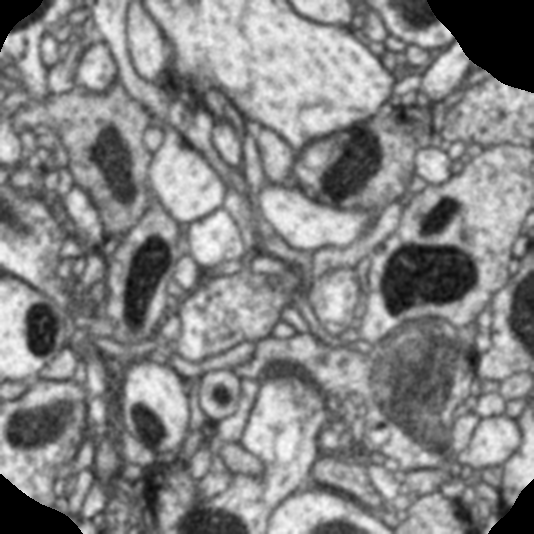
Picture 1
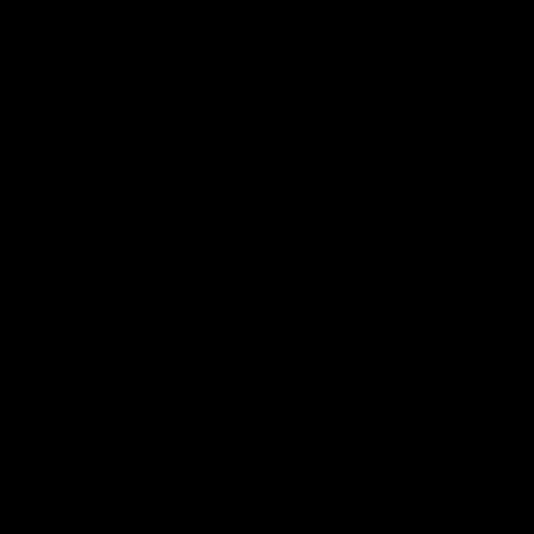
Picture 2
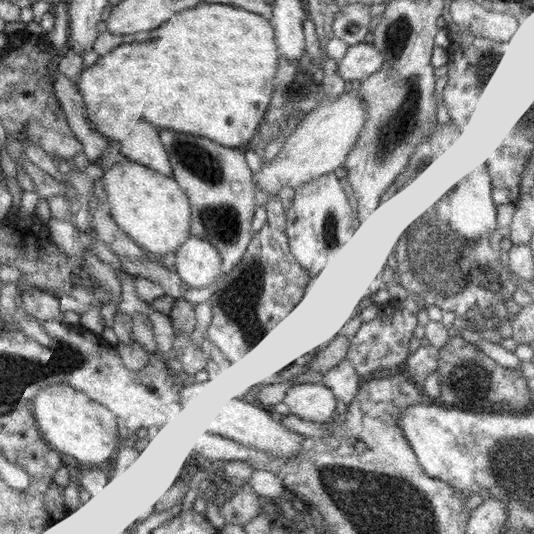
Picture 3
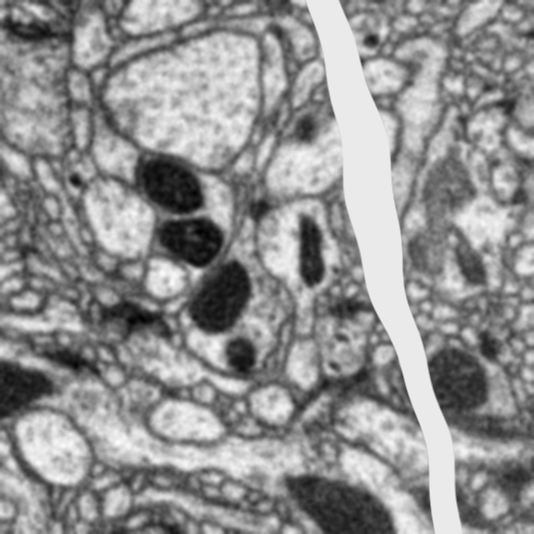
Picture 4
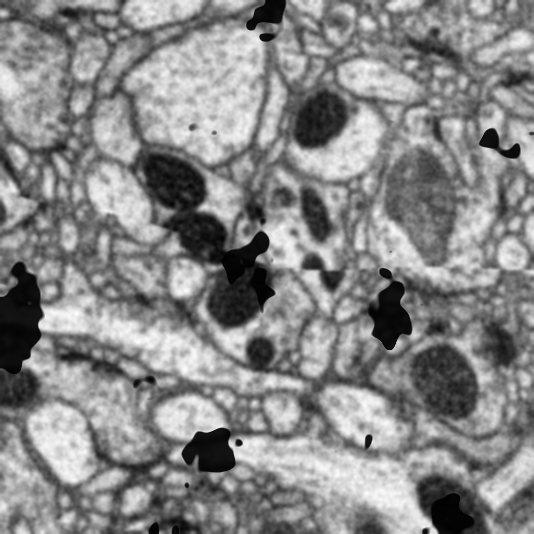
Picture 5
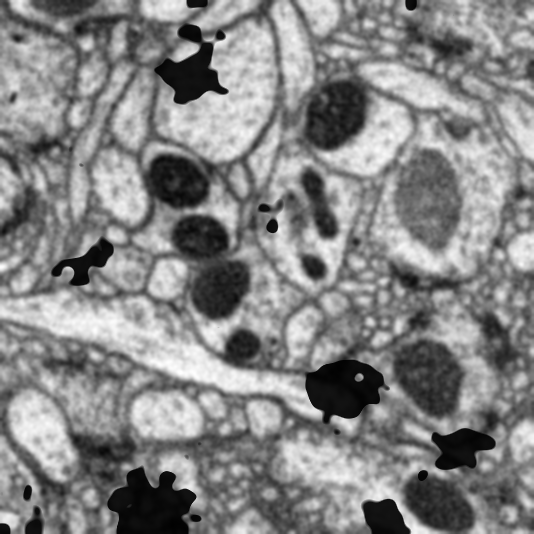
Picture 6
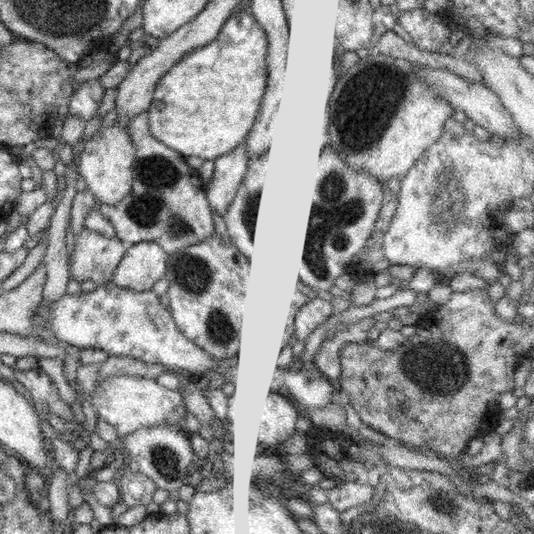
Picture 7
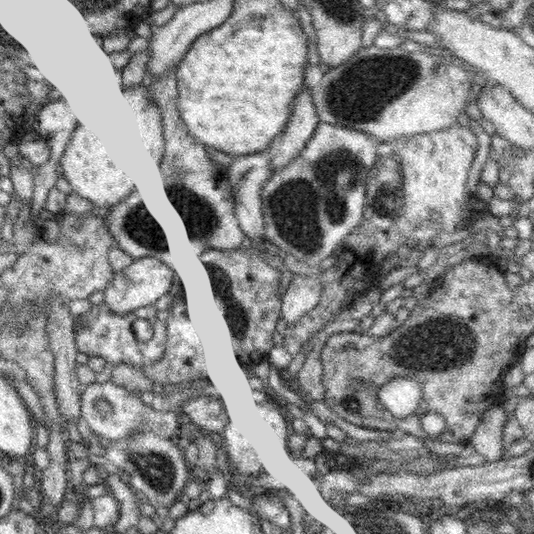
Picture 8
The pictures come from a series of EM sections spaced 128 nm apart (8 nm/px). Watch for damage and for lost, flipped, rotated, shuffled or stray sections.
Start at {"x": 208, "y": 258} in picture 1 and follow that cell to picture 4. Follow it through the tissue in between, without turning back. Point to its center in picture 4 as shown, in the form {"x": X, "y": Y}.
{"x": 163, "y": 280}

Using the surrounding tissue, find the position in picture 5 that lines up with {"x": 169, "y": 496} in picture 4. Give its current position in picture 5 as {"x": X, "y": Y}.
{"x": 195, "y": 494}

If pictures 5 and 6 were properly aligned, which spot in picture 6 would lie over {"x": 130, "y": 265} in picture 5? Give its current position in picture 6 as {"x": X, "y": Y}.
{"x": 120, "y": 264}

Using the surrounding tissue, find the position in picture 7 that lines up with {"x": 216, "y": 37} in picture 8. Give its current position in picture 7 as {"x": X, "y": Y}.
{"x": 195, "y": 58}

